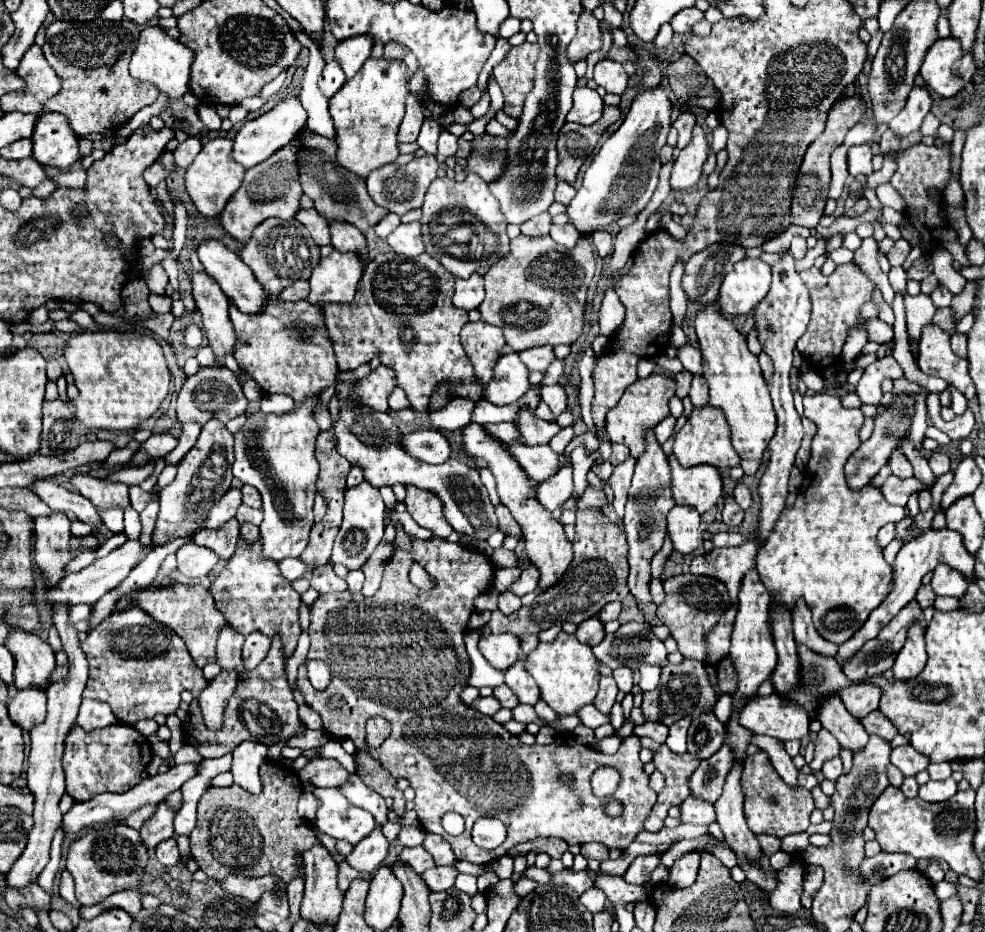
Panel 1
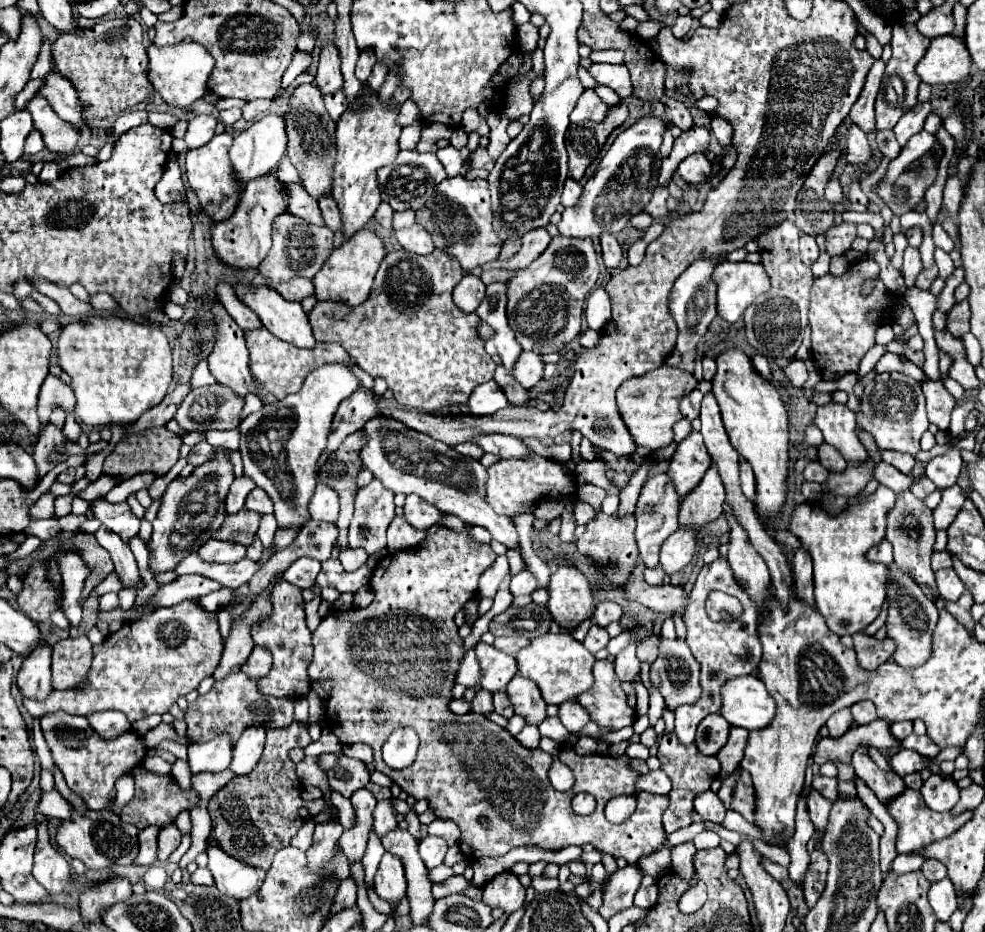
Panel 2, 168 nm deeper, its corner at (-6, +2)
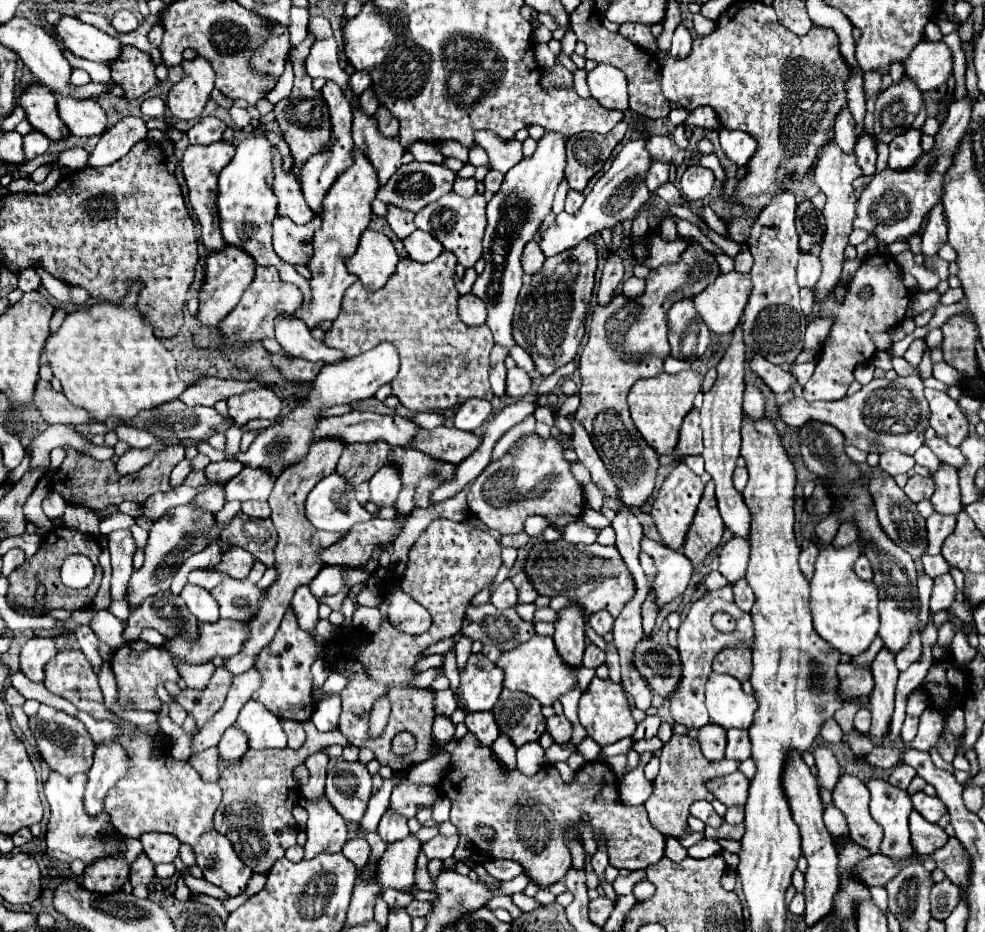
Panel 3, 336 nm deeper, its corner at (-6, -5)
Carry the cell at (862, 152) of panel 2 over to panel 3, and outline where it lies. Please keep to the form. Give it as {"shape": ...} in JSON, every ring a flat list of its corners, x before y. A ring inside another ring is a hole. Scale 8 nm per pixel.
{"shape":[[841,109,839,115,835,117,835,141,843,151,853,151,855,147,855,125,853,125,853,117,849,113,849,109]]}

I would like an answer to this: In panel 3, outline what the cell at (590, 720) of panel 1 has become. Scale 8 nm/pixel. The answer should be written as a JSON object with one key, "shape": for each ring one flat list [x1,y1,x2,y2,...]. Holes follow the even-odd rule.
{"shape":[[553,715,545,723,545,731,553,737,555,743,565,745,571,741,571,723,565,719,565,715]]}

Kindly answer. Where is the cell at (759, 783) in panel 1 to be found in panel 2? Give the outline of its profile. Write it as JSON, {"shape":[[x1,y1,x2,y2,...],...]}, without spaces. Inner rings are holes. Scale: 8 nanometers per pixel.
{"shape":[[745,770,741,772,741,778,739,778,737,786,735,786,731,810,739,812,751,824,755,822,755,790,753,790,751,776]]}

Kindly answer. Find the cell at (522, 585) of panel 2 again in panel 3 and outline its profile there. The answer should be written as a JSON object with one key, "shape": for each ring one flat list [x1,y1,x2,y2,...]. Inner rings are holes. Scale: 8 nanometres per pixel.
{"shape":[[507,579,503,581,491,595,491,605,495,605,497,609,509,609,515,605,515,587,513,583]]}

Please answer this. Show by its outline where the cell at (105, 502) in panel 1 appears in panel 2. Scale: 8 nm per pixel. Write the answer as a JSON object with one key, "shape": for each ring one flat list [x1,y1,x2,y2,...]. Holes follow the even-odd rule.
{"shape":[[97,498,91,502,91,510,105,528,119,534,125,542,131,536,139,534,139,518,133,514,127,500,115,504,115,502,109,502,107,498]]}

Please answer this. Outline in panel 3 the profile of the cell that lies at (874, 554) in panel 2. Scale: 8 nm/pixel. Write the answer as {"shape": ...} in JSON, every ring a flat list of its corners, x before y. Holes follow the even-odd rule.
{"shape":[[859,557,859,559,853,563,853,571,855,571,855,575,857,575,859,579,863,579,863,581,867,581,867,579,873,577,871,565,869,565,869,561,867,561,865,557]]}

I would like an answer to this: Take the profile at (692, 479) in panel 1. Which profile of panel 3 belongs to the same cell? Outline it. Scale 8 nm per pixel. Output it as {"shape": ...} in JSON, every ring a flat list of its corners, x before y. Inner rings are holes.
{"shape":[[709,481,705,485,705,493,701,497,695,519,687,533,687,541,683,545,683,553,685,553,685,557,689,557,693,567,701,565,705,561,705,557,721,543,723,531,725,531,725,525,723,525,723,519,717,509,715,483]]}

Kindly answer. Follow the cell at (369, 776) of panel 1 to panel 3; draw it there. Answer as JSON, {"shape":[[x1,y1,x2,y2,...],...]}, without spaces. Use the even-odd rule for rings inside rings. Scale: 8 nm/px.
{"shape":[[419,853,419,859,417,859,415,887,417,887,417,889,421,889,421,891,433,891,433,881,431,881,429,871,427,871,427,857,423,857,421,853]]}

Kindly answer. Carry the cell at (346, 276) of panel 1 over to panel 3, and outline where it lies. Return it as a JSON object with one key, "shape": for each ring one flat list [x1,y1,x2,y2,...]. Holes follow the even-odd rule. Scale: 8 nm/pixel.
{"shape":[[367,229,361,235,357,253,347,261,351,273,355,273,365,289,381,289,395,273,399,255,395,245,383,231]]}

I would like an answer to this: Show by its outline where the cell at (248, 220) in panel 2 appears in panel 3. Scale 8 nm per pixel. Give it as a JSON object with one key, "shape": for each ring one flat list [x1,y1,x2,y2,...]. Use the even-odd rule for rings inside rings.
{"shape":[[225,247,225,251,221,253,211,253,207,257,205,281,199,293,199,301,201,301,199,311,195,315,199,323,205,327,215,327,239,303,243,291,253,281,253,275,255,275,255,261,251,261,251,257,247,257,245,253,239,253,239,249]]}

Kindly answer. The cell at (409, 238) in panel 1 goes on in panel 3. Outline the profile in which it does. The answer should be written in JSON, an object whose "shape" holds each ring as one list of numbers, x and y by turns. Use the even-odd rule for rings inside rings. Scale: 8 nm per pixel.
{"shape":[[419,229,413,235,409,235,403,243,405,243,409,257,419,263,433,261,435,257,439,257,443,253,443,245,431,233,425,233]]}

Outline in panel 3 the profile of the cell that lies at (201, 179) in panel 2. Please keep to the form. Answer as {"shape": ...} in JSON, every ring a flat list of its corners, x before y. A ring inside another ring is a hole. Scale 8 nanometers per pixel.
{"shape":[[217,141,209,147,199,147,199,145,189,145,183,153,183,159,181,159,181,167,183,167,183,175,185,175,185,181,187,181,187,187,189,187,189,203,201,223,201,241,205,245,205,249,209,253,217,253,221,251,225,245,223,245,223,239,219,237,219,215,217,215,217,209,215,209,215,201,217,201,217,175,221,173,221,169,233,159,235,155,235,147,231,143,225,143,225,141]]}

